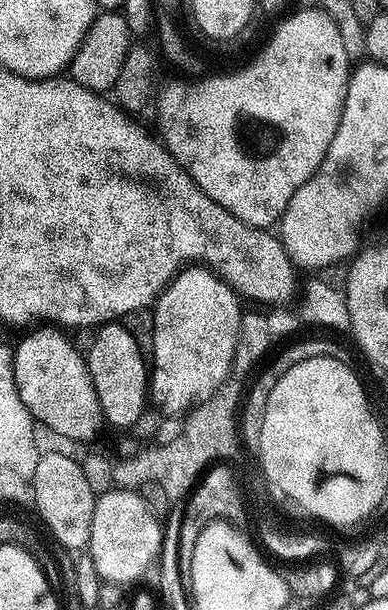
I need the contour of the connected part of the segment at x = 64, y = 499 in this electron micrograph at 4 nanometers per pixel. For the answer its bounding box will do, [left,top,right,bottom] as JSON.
[38,451,94,548]

